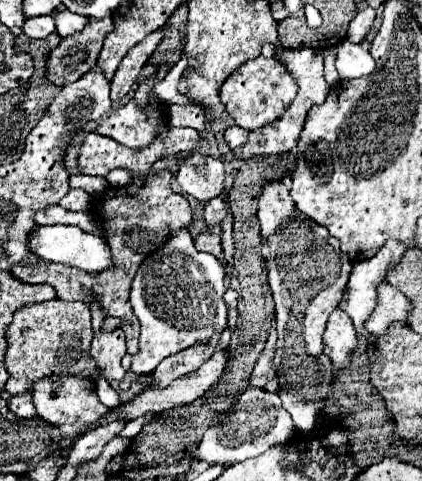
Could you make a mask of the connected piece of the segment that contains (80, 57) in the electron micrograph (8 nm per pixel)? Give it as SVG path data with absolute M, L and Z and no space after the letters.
M112 17L90 19L82 33L62 39L60 45L52 49L52 55L48 59L48 79L58 87L78 81L86 71L90 71L96 65L104 39L112 31Z

